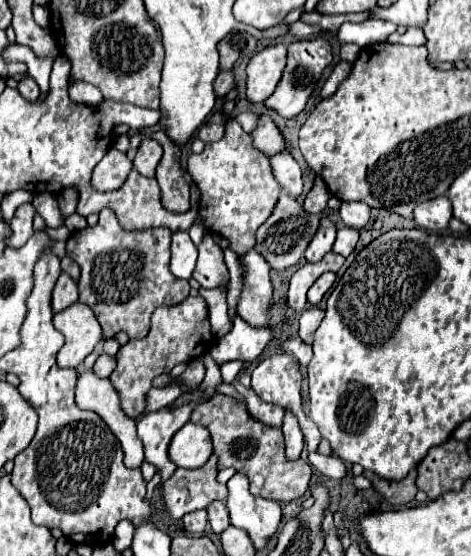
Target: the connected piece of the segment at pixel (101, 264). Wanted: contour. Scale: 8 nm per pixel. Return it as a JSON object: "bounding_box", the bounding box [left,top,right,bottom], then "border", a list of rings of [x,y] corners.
{"bounding_box":[66,210,190,338],"border":[[[102,210],[96,226],[88,226],[76,234],[66,244],[68,256],[80,266],[80,302],[88,304],[102,326],[102,338],[114,338],[124,330],[130,338],[144,338],[150,330],[150,316],[158,306],[176,306],[190,294],[190,284],[172,276],[168,268],[170,260],[170,228],[152,228],[144,232],[126,232],[120,228],[112,210]]]}

